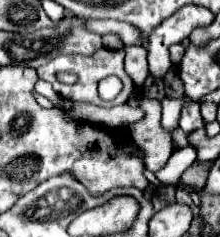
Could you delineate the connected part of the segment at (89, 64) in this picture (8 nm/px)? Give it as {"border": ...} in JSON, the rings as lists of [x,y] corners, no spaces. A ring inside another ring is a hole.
{"border":[[[101,48],[99,52],[95,52],[93,56],[59,56],[59,58],[55,58],[55,60],[51,60],[47,66],[41,66],[41,68],[37,68],[37,74],[39,74],[39,78],[43,78],[43,80],[47,80],[47,82],[51,82],[53,84],[53,88],[55,88],[55,92],[57,94],[61,94],[61,96],[65,96],[65,98],[71,98],[71,100],[81,100],[81,102],[93,102],[93,104],[99,104],[99,106],[117,106],[117,104],[125,104],[127,100],[129,100],[129,96],[135,92],[135,82],[127,76],[127,72],[125,72],[125,68],[123,68],[123,58],[125,58],[125,50],[121,48],[121,50],[107,50],[107,48]],[[61,72],[73,72],[75,76],[77,76],[77,82],[73,84],[73,86],[65,86],[65,84],[61,84],[55,76],[57,74],[61,74]],[[111,74],[115,74],[115,76],[119,76],[121,78],[121,82],[123,82],[123,90],[119,92],[119,96],[115,98],[115,100],[111,100],[111,102],[105,102],[105,100],[101,100],[99,98],[99,92],[97,92],[97,84],[99,84],[99,80],[103,80],[105,76],[111,76]]]}

